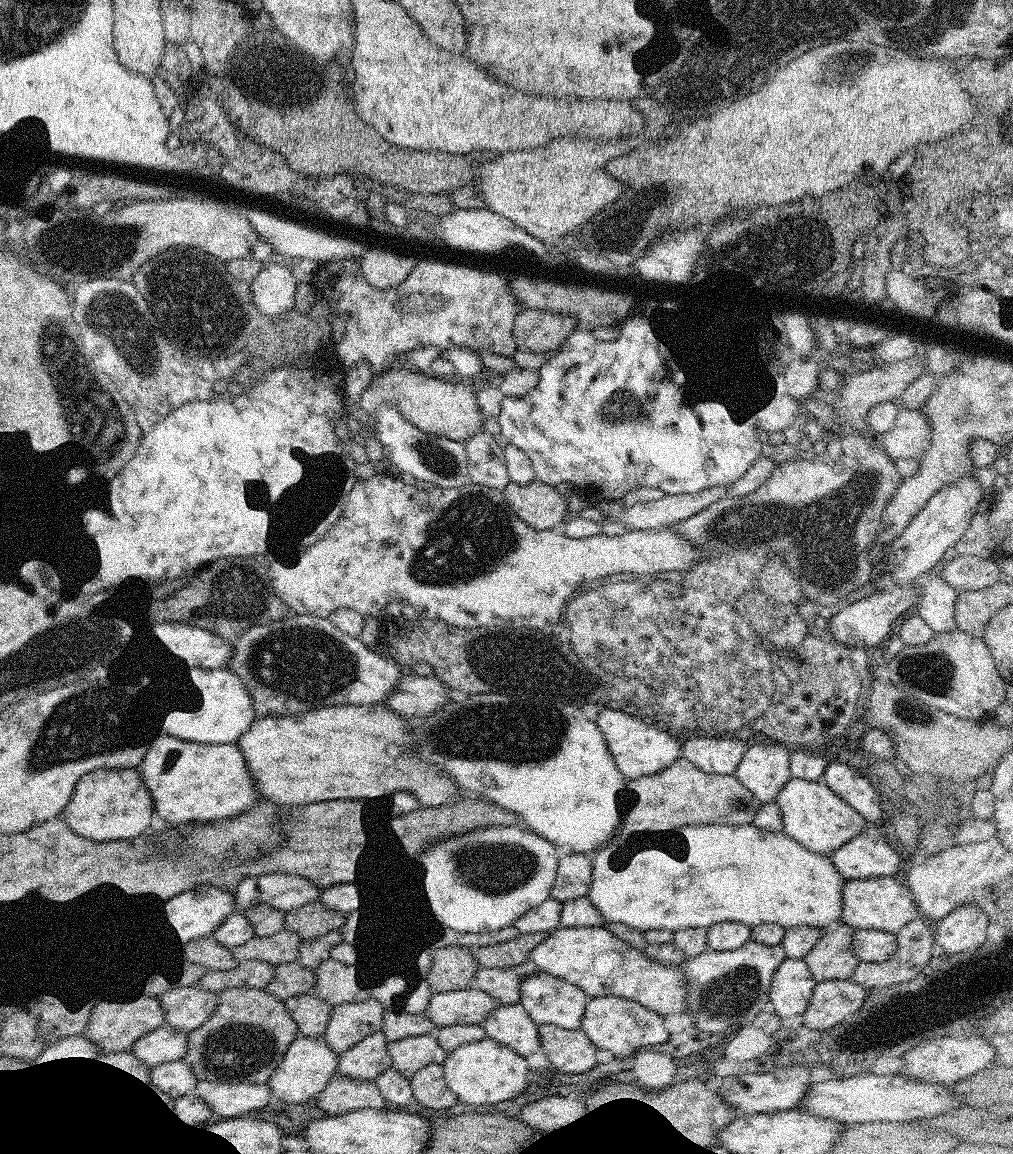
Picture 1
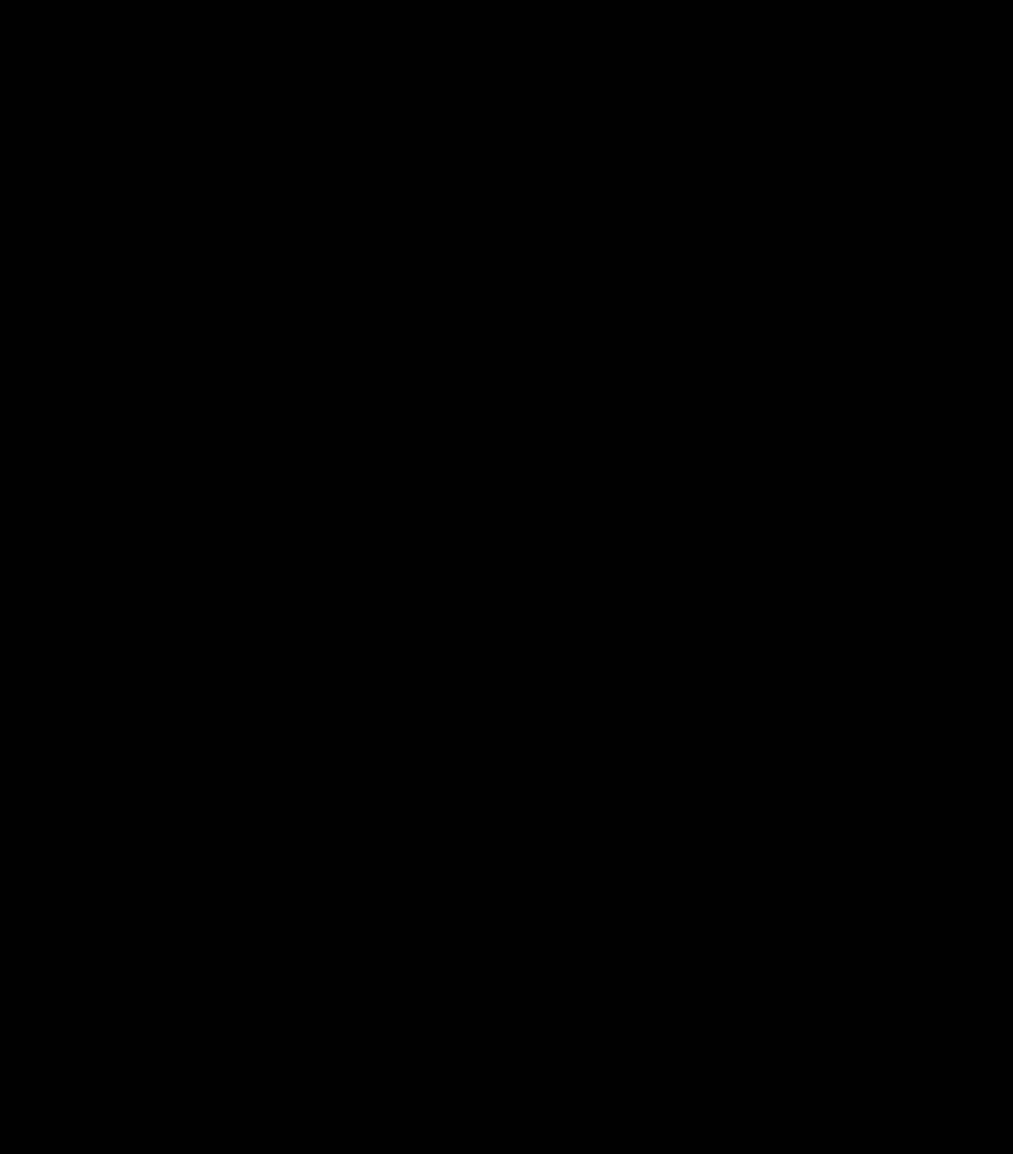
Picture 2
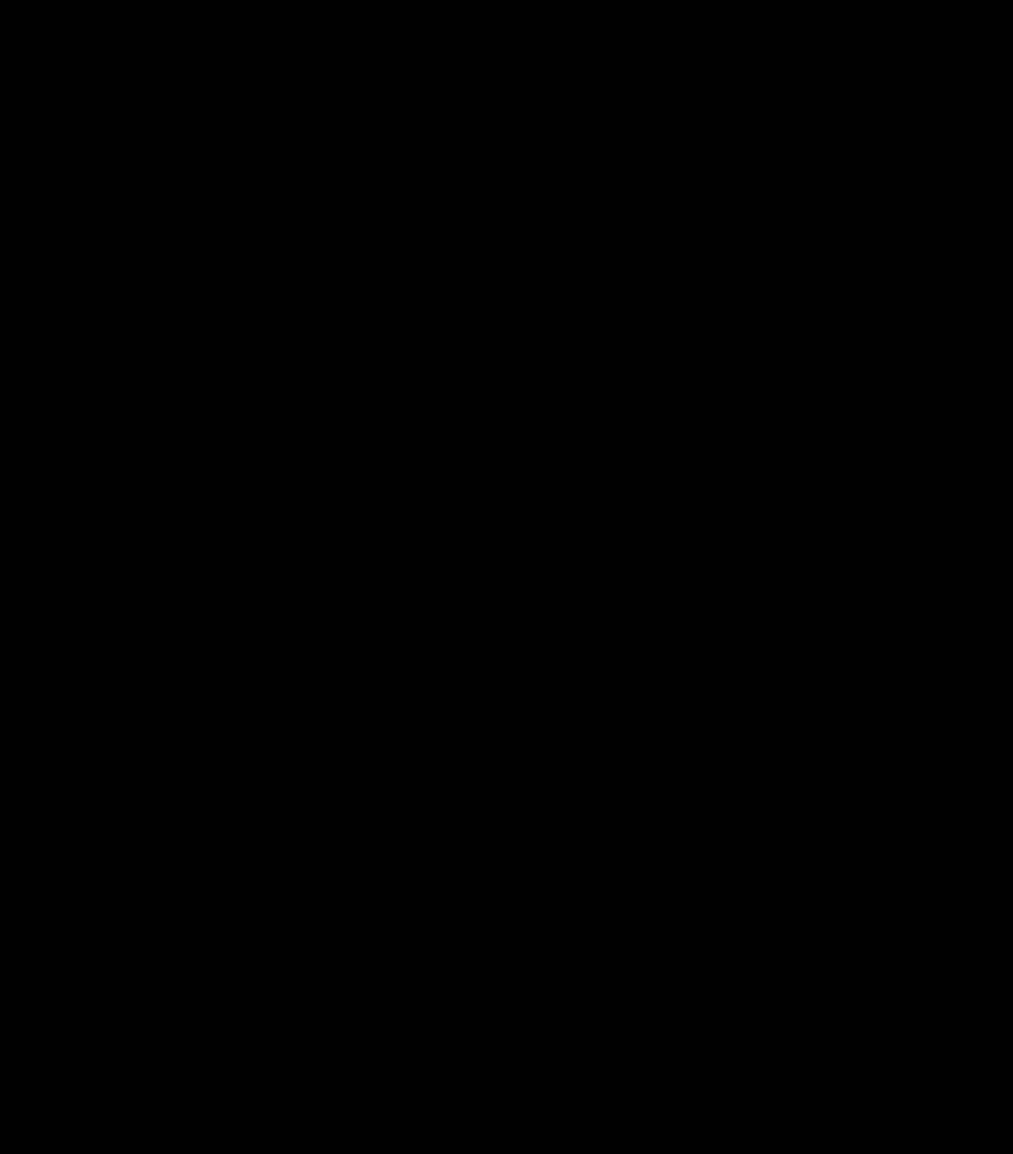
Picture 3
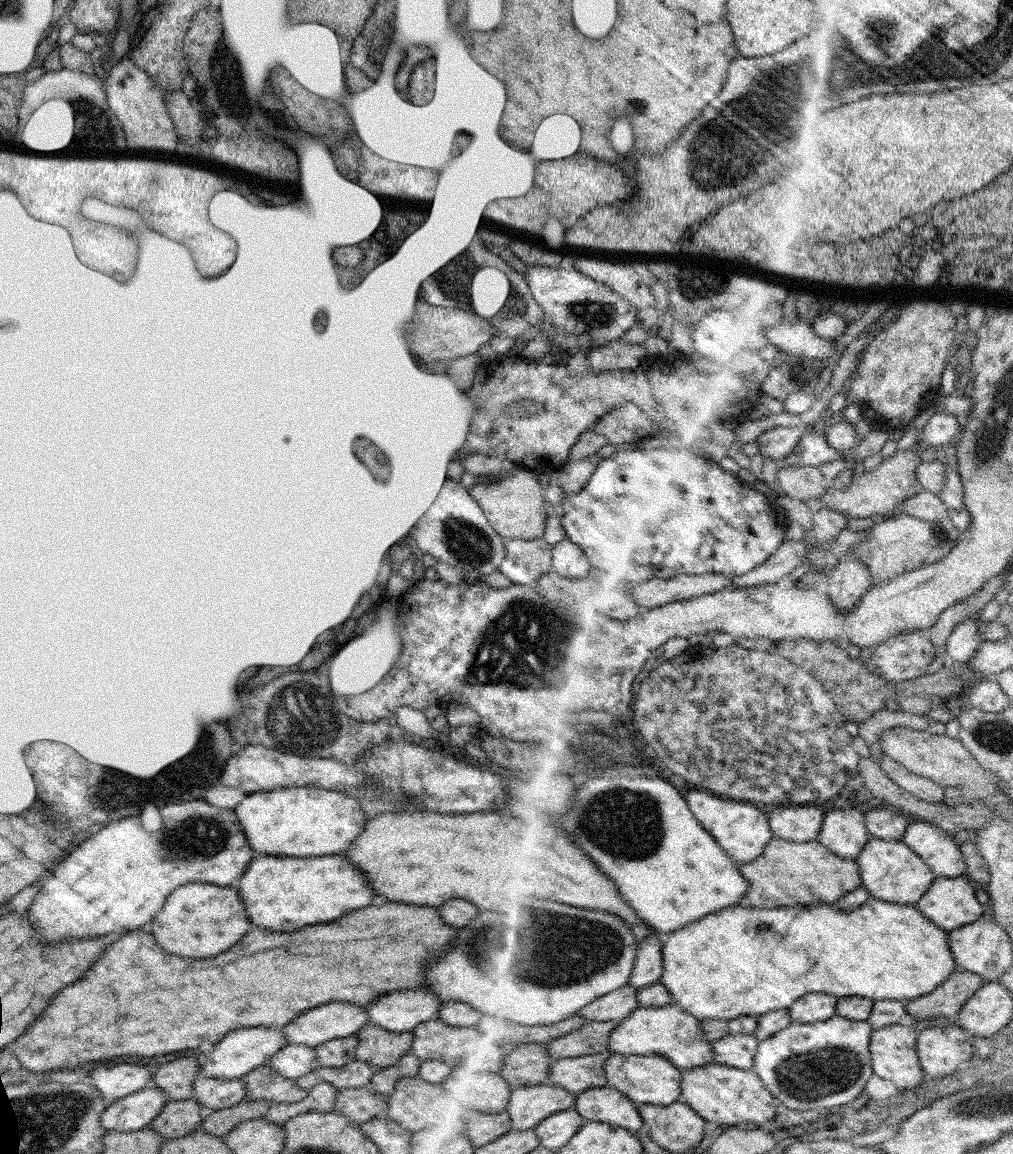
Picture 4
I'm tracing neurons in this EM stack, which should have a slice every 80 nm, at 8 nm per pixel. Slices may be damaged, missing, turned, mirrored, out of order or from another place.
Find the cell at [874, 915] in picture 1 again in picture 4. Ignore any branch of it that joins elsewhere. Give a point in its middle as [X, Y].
[985, 947]

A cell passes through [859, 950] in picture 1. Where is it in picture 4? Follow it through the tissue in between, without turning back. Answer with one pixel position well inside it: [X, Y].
[992, 1007]

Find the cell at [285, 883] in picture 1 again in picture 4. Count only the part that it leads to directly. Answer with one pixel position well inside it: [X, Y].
[314, 1027]

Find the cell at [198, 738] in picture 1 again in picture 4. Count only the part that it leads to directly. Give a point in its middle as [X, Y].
[293, 822]

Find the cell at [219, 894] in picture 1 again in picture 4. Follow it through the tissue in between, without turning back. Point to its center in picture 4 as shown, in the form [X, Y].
[241, 1051]

